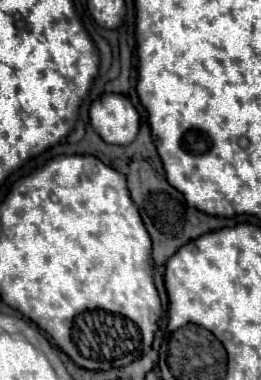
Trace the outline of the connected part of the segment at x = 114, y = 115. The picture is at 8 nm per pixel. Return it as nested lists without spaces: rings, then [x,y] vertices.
[[[105,93],[89,109],[93,129],[113,145],[129,145],[139,133],[139,113],[131,99],[119,93]]]

